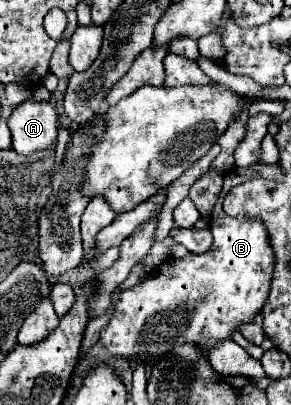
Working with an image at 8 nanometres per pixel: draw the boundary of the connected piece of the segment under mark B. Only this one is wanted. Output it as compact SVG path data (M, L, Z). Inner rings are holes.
M219 197L211 214L213 244L205 254L189 254L183 260L167 260L151 274L151 278L141 280L137 286L121 292L113 318L101 332L101 342L111 354L121 354L135 362L143 360L147 366L151 366L161 354L171 352L177 344L193 342L203 350L209 350L213 344L231 338L231 330L237 330L243 322L251 322L253 314L261 310L269 294L275 262L273 248L269 246L267 226L261 218L241 220L225 214L222 203Z

